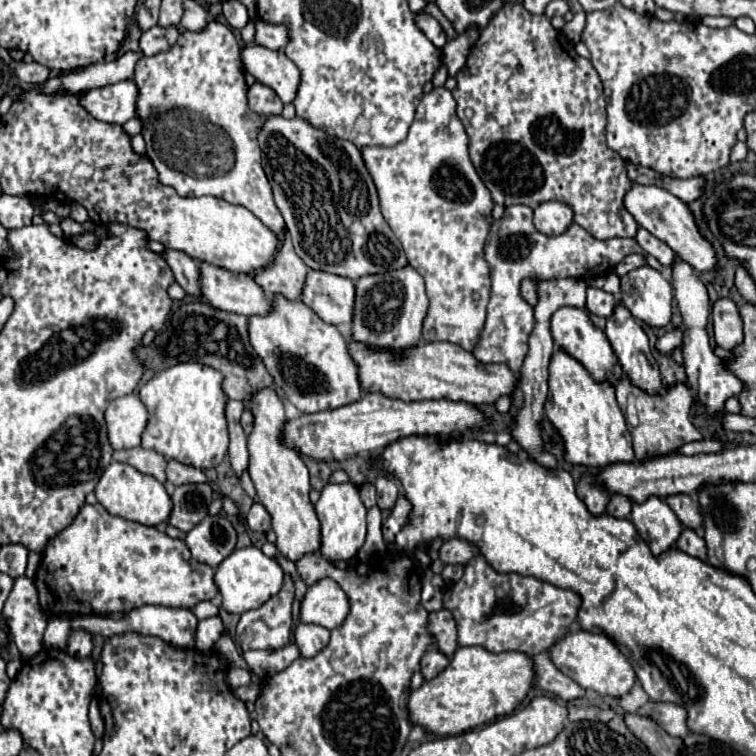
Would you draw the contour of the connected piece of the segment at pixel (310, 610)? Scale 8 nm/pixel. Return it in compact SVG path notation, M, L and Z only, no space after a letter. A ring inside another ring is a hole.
M325 577L307 587L301 601L301 623L315 623L327 629L335 629L349 613L347 595L337 581Z

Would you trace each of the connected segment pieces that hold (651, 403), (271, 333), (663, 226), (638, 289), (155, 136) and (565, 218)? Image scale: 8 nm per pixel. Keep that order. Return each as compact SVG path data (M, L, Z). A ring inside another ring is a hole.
M623 377L619 383L617 383L617 403L621 407L621 411L627 409L627 397L629 393L633 393L635 397L635 409L637 409L637 415L639 415L639 425L637 427L631 427L629 425L629 431L633 435L633 449L635 449L635 457L639 463L645 463L649 459L657 459L657 457L667 457L667 455L673 455L677 453L679 447L683 447L685 443L691 443L691 441L703 441L701 433L693 427L691 419L689 419L689 409L691 405L695 403L695 393L677 383L673 387L669 387L665 393L661 395L647 395L643 393L641 389L633 387L629 383L627 377Z
M277 295L273 311L269 315L249 317L249 337L255 353L263 359L267 371L275 377L275 387L279 387L285 399L291 401L301 413L337 409L361 399L361 381L357 379L357 363L353 363L353 357L349 355L349 341L337 331L337 327L321 321L307 305L287 301Z
M633 185L627 191L623 203L625 203L625 209L633 215L633 219L643 229L647 229L651 235L655 235L663 243L667 243L675 251L675 255L679 259L687 261L693 269L705 271L705 269L713 269L717 265L715 253L713 253L709 241L705 241L699 235L699 229L697 229L697 225L693 221L693 215L689 211L689 207L681 199L671 195L669 191L665 191L665 189L657 187L657 185Z
M643 265L621 277L621 301L631 315L651 327L665 327L671 321L673 289L661 271Z
M209 21L201 33L183 31L173 49L137 61L137 115L143 121L147 155L163 185L171 185L181 197L213 195L249 209L277 235L281 249L285 221L261 167L257 131L263 119L249 111L243 71L239 41L227 25Z
M557 201L541 203L541 207L535 209L533 223L537 231L545 235L561 235L573 225L573 211L569 211L565 203L557 203Z

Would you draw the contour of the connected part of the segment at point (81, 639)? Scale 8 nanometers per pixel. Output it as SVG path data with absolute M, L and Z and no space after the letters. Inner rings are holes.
M83 629L71 631L69 641L67 641L67 653L69 655L89 657L91 655L91 649L93 649L93 643L91 643L91 635L87 631L83 631Z

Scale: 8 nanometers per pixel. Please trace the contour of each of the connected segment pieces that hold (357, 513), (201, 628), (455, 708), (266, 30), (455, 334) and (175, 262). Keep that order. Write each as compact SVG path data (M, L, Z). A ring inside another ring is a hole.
M351 481L339 485L325 485L321 489L319 501L315 503L315 511L321 521L321 557L329 561L351 559L363 547L367 535L367 509L359 497L359 489Z
M213 615L213 617L201 619L199 625L197 625L197 631L195 631L195 647L199 651L209 653L213 649L215 641L221 637L221 633L223 633L221 615Z
M459 647L447 669L411 691L409 721L437 737L475 729L511 713L525 699L533 677L533 663L525 653L507 651L497 655L483 647Z
M255 21L255 43L271 51L285 49L289 43L289 29L285 25L269 25Z
M435 87L431 93L423 95L409 135L401 143L395 147L363 147L361 155L377 187L385 221L399 237L409 265L425 279L429 313L423 323L423 339L427 343L447 341L463 347L465 351L473 351L485 323L485 309L490 299L491 271L483 259L483 243L491 225L493 199L469 159L469 135L465 135L465 127L461 119L457 119L455 107L451 91ZM451 185L459 185L455 195Z
M167 249L163 257L169 263L177 283L187 291L187 295L191 295L195 299L203 299L203 295L201 295L201 273L197 271L197 261L191 259L189 255L185 255L181 251L173 251L173 249Z

